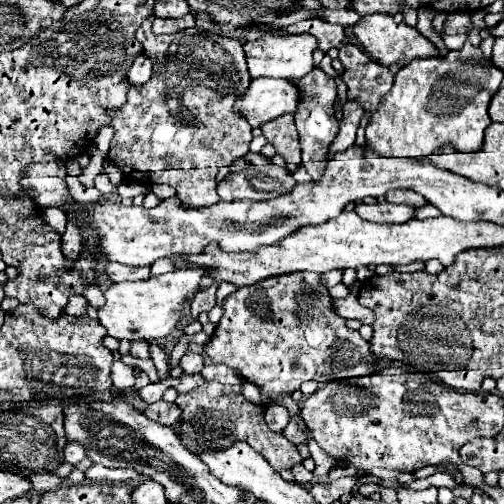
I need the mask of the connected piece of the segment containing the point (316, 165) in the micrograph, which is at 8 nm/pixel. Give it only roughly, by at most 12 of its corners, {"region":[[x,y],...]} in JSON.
{"region":[[309,160],[303,163],[315,181],[321,179],[326,160]]}

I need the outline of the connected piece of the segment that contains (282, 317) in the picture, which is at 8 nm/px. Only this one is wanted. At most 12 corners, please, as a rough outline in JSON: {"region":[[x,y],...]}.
{"region":[[317,273],[237,289],[205,343],[271,399],[375,373]]}

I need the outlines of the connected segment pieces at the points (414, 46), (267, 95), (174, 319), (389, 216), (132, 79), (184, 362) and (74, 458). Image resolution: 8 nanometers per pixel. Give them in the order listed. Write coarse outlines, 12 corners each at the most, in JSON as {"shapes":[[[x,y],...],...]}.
{"shapes":[[[387,13],[361,17],[359,45],[383,67],[437,57],[417,29]],[[251,79],[235,115],[259,127],[295,113],[299,91],[287,79]],[[205,269],[105,289],[99,323],[115,339],[167,337]],[[387,201],[357,203],[355,211],[371,223],[405,223],[415,207]],[[141,55],[129,67],[129,85],[143,85],[153,75],[153,63]],[[199,353],[181,357],[183,373],[201,373],[205,367]],[[69,441],[65,461],[77,465],[85,459],[81,443]]]}

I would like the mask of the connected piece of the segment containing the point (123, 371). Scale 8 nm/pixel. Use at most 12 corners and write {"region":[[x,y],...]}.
{"region":[[113,363],[114,391],[124,392],[135,384],[133,369]]}

